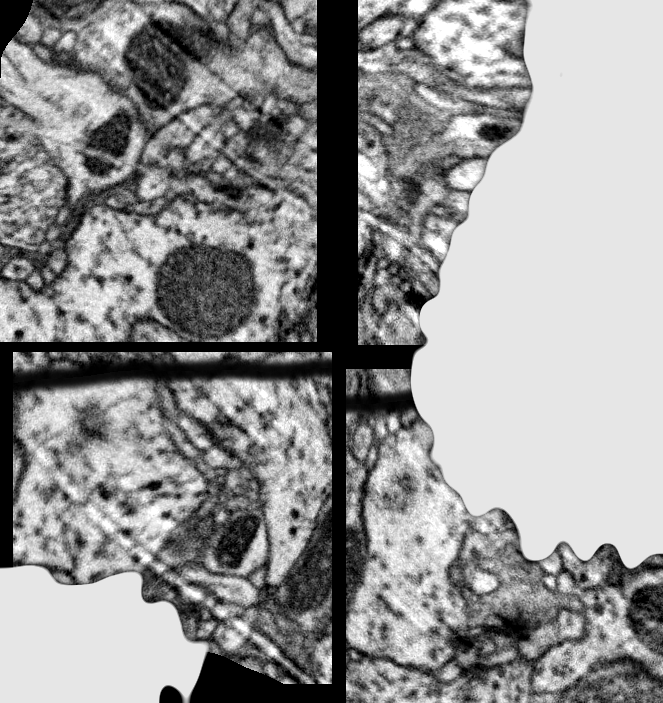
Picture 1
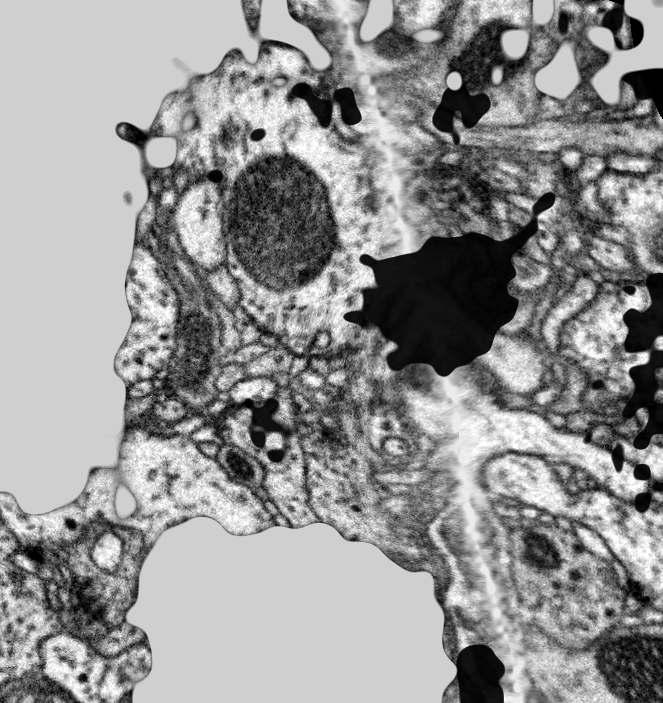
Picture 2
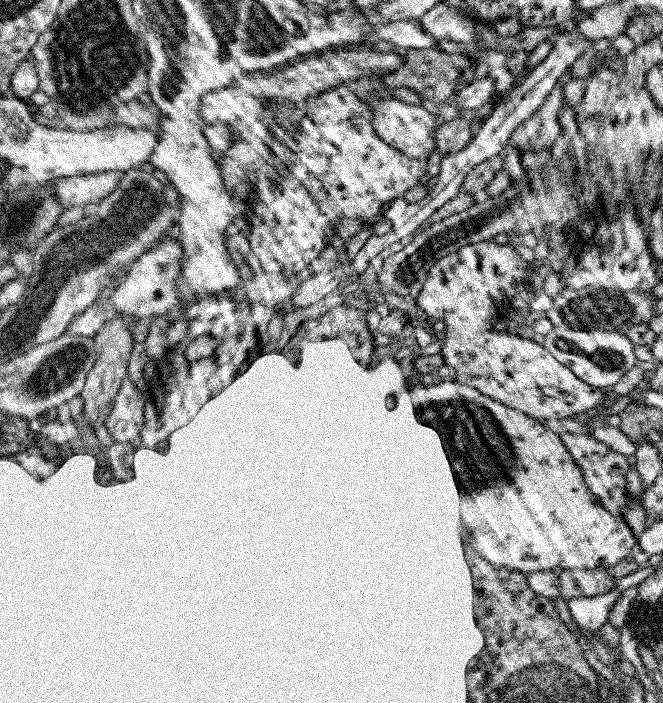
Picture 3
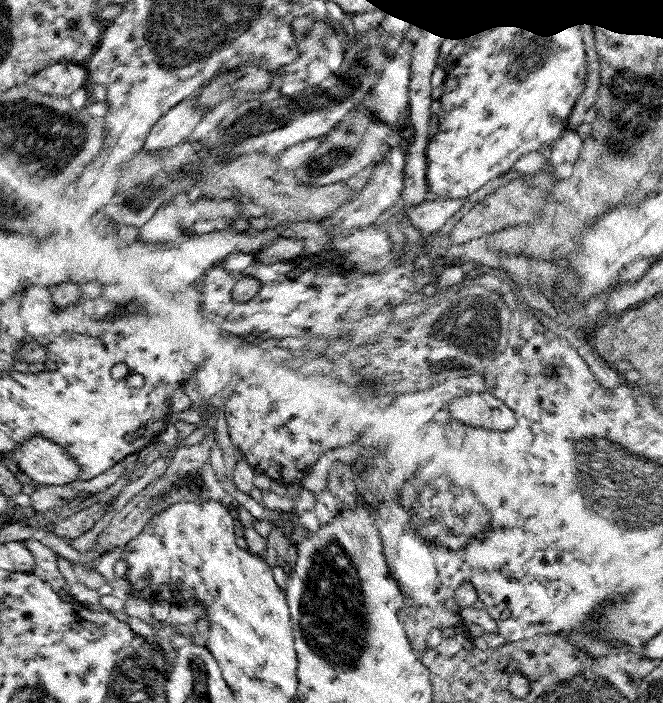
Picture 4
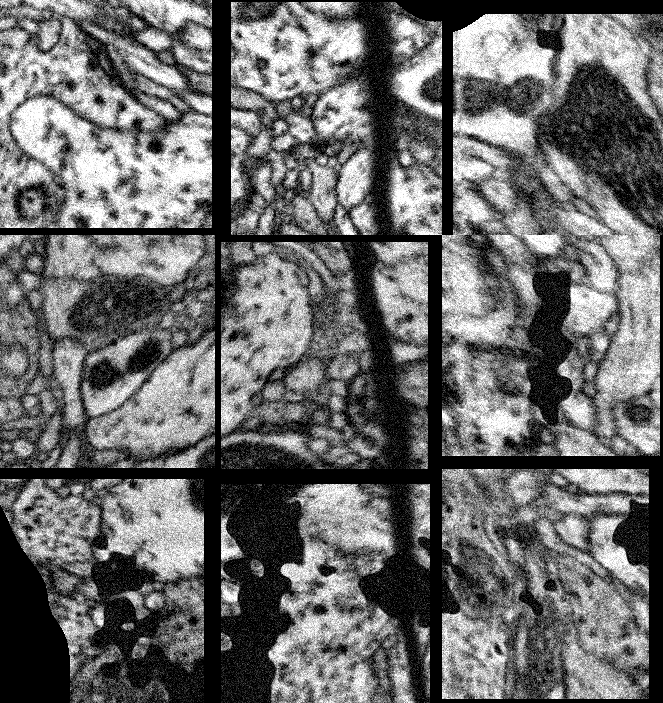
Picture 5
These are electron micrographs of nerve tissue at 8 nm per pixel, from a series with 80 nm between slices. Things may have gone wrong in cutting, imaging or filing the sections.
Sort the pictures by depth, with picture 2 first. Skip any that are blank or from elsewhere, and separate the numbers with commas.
2, 1, 5, 4, 3

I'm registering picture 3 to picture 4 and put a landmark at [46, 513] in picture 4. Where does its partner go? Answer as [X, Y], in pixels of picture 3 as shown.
[477, 148]

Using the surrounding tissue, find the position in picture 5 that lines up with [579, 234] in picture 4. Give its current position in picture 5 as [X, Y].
[586, 691]

